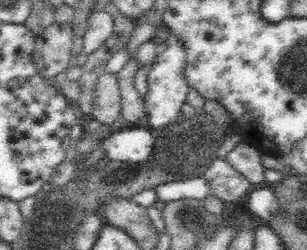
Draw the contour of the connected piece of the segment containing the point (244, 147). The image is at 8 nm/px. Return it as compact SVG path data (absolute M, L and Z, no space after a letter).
M243 140L237 143L237 146L227 154L226 158L237 172L244 174L253 187L265 184L265 167L261 163L261 152L255 144Z

